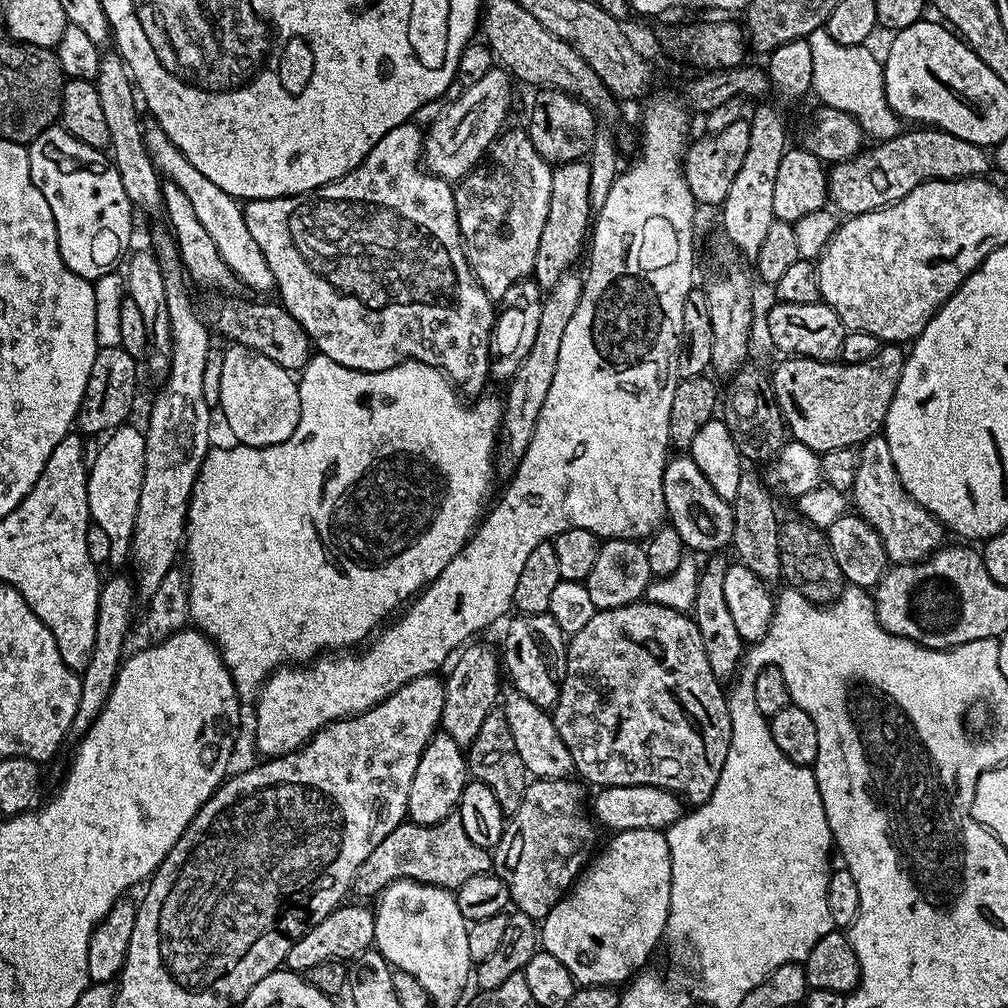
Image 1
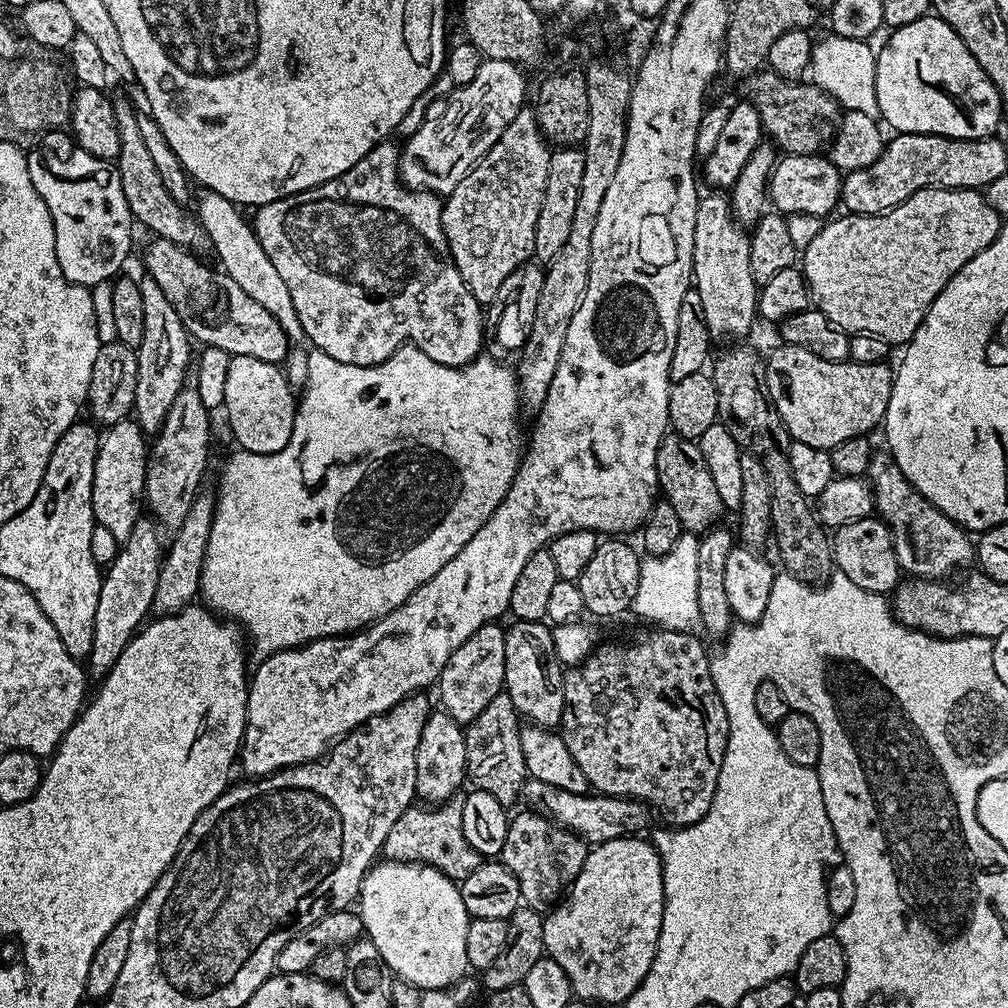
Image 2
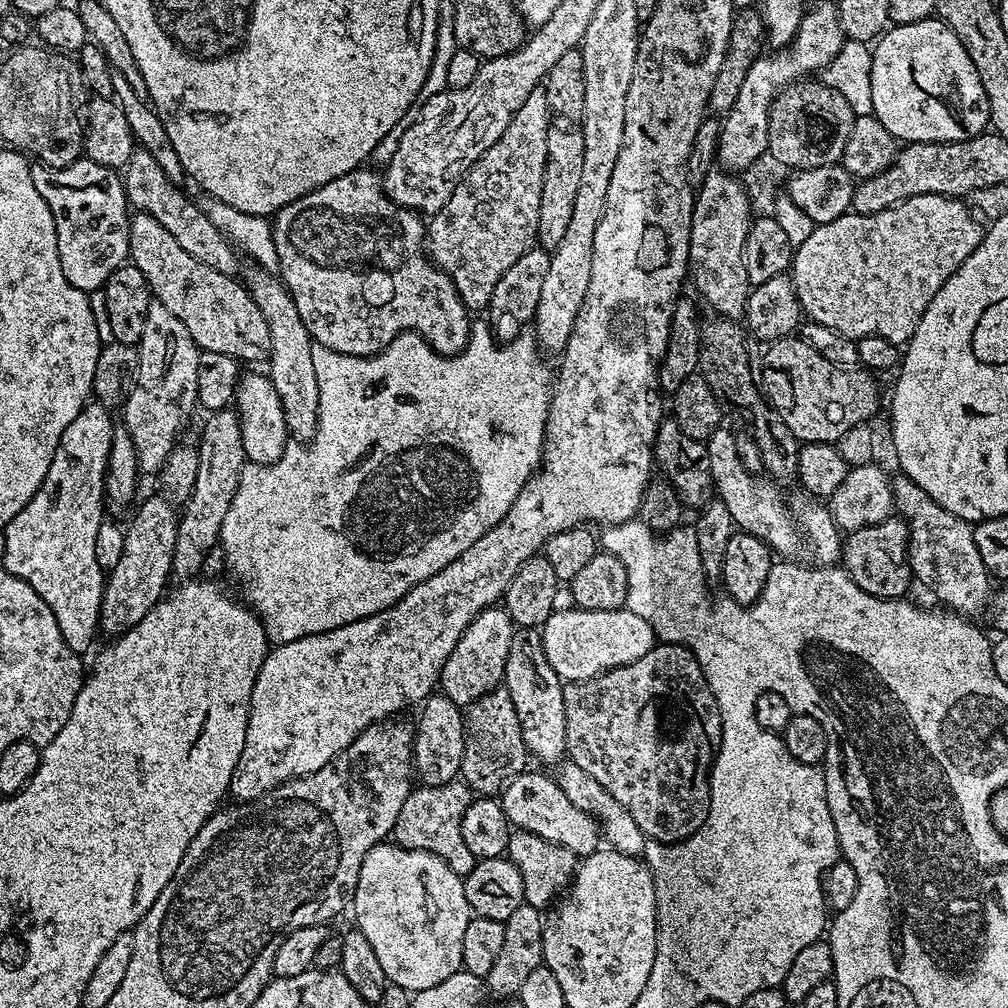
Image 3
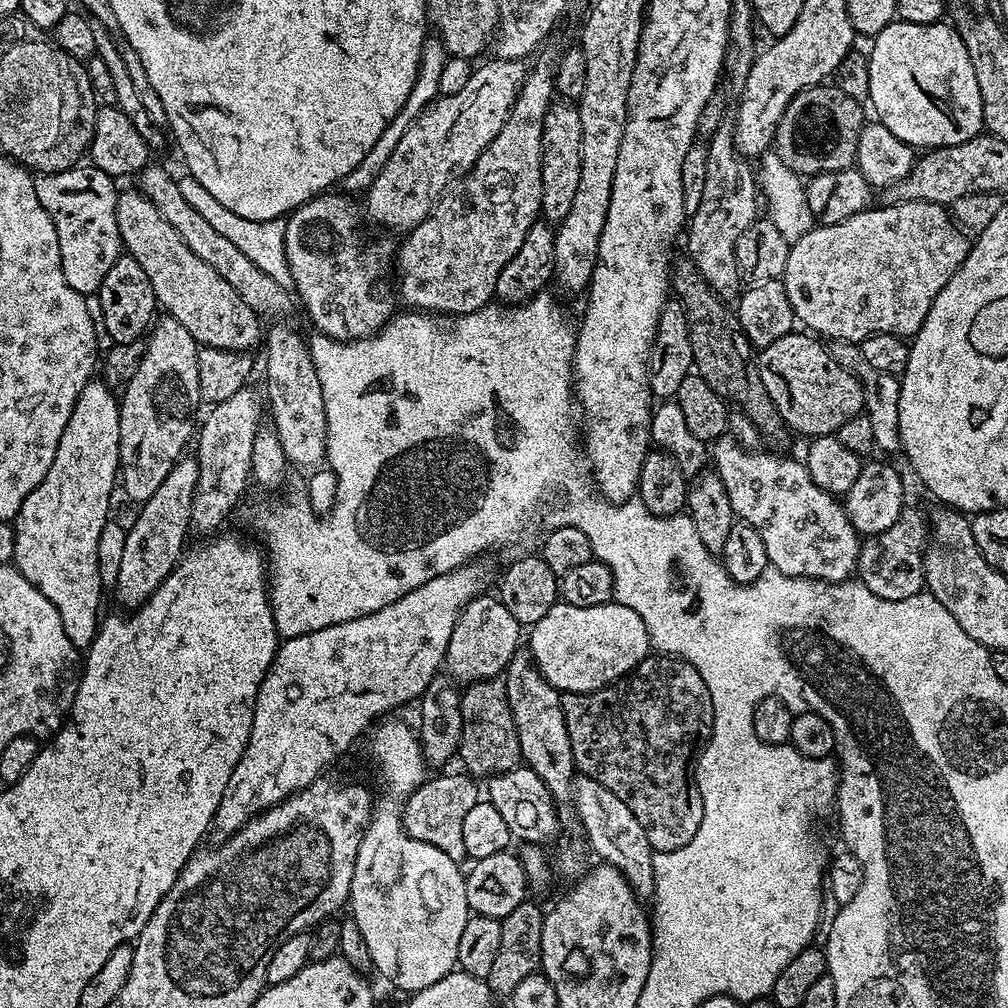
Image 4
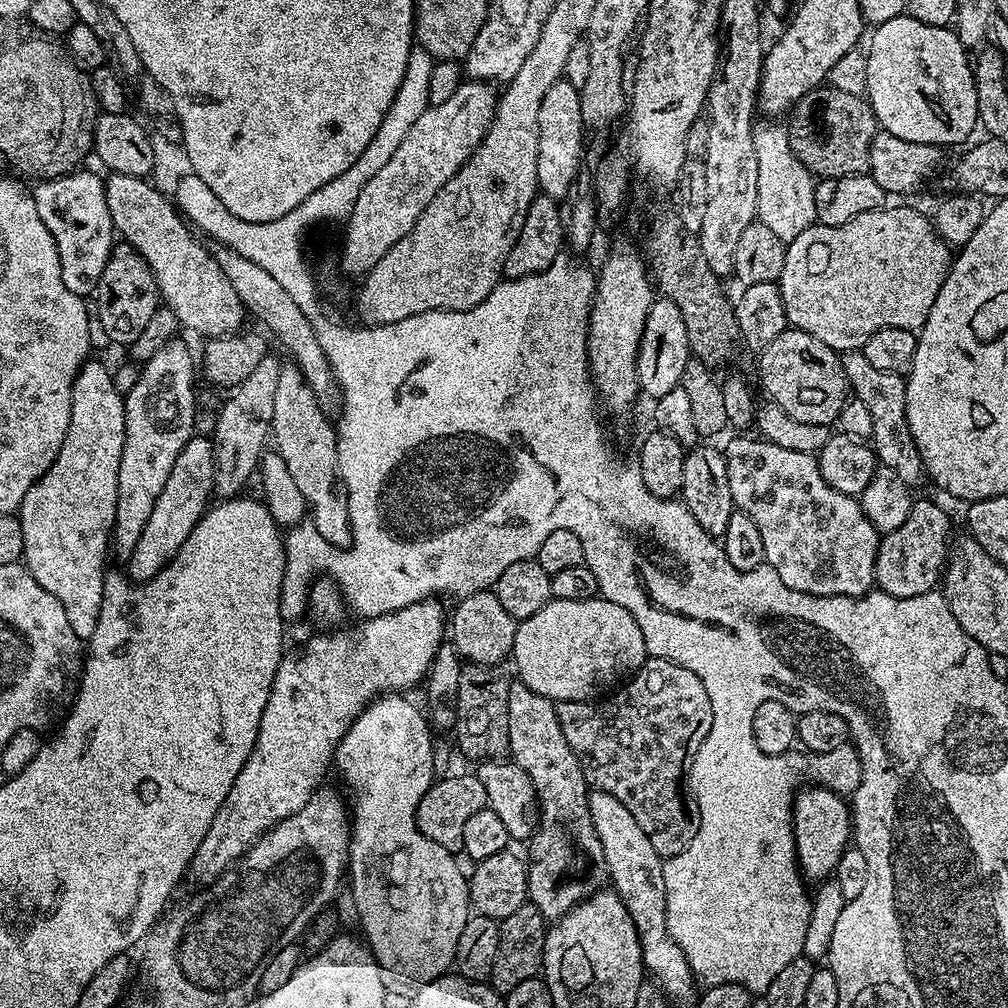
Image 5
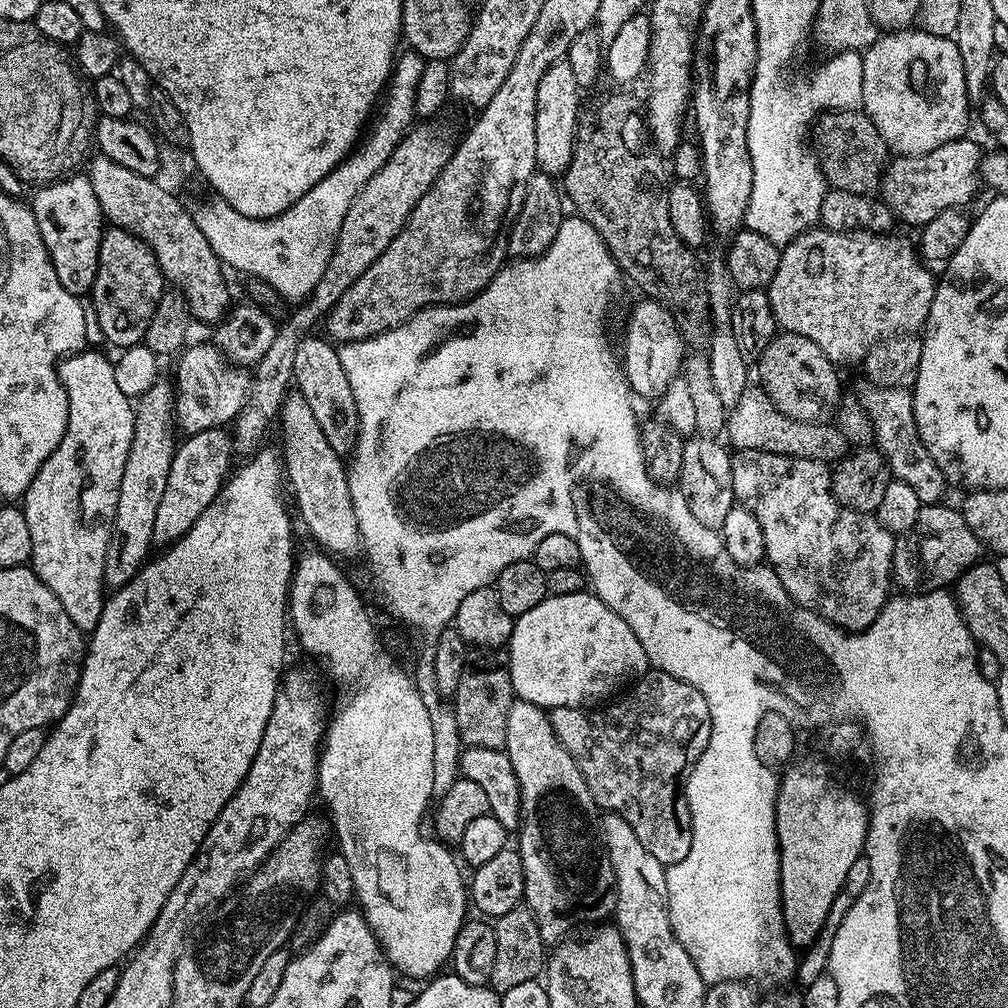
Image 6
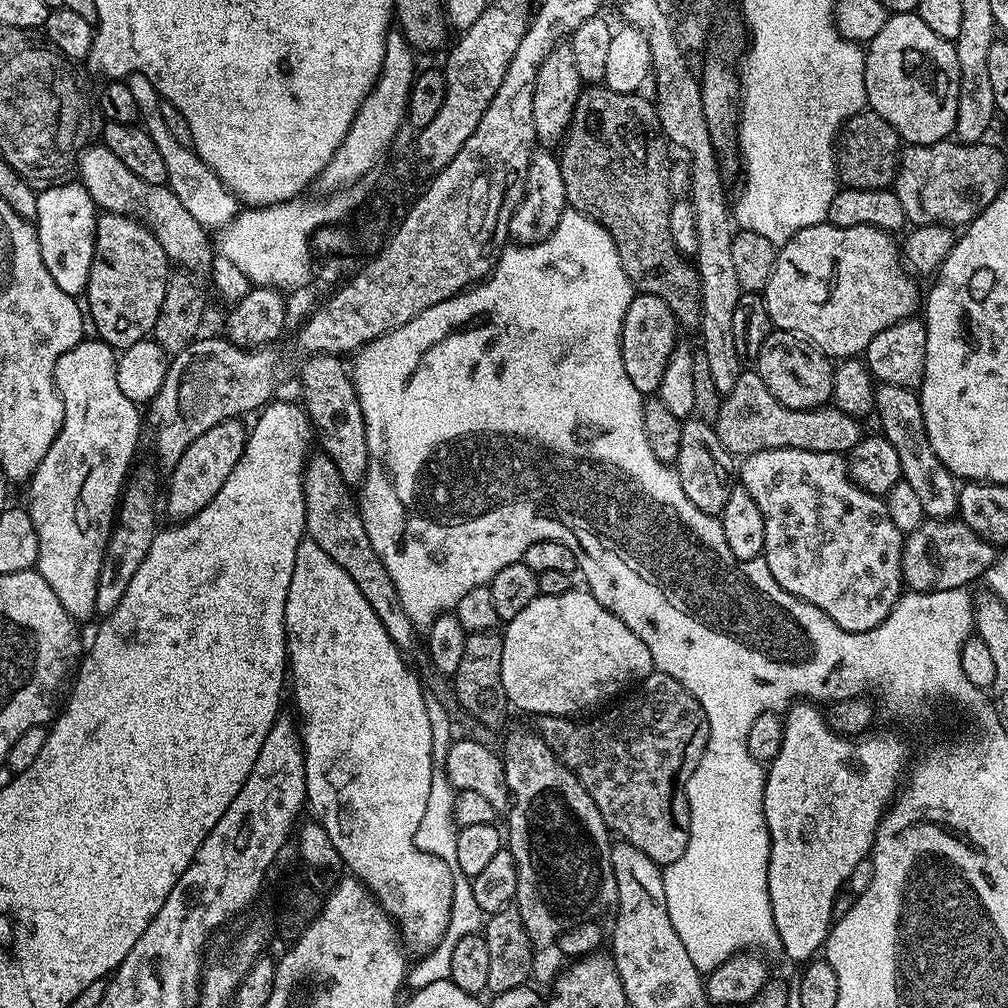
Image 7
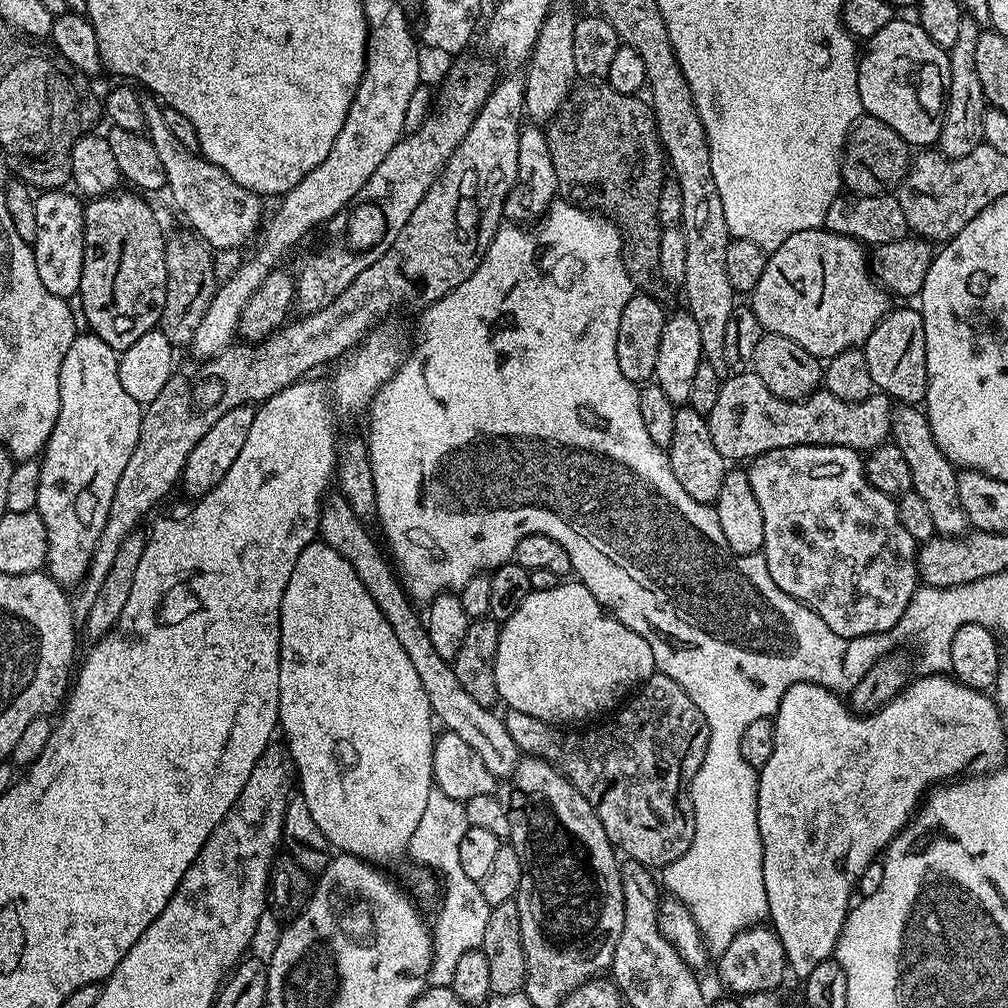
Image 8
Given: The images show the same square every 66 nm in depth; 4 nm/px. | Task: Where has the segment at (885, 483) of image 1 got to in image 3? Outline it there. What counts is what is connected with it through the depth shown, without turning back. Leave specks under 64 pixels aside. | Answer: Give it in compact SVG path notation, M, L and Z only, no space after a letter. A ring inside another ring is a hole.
M896 474L891 477L892 506L901 520L908 525L908 564L917 585L929 588L945 609L964 618L976 618L980 611L989 607L994 595L994 580L988 575L974 546L973 525L950 514L946 506L938 506L909 476Z

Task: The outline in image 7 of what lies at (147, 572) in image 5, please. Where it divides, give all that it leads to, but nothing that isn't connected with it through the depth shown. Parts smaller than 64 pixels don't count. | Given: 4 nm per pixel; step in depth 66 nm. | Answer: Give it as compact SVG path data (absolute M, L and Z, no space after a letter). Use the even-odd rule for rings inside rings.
M237 418L218 422L218 426L210 426L206 434L194 438L190 446L186 446L186 454L178 458L178 462L171 468L168 480L168 512L173 516L173 521L183 522L190 519L202 506L222 490L222 482L230 478L230 470L238 466L238 458L242 458L244 447L248 441L249 429L244 428L245 421Z

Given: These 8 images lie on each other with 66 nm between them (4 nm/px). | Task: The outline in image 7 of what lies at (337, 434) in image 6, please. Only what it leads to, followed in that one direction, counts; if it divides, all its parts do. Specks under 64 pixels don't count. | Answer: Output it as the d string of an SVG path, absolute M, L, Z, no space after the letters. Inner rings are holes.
M309 355L305 360L308 361L300 368L300 384L304 387L302 406L312 422L315 439L324 447L323 455L338 466L338 474L342 474L344 481L349 486L359 486L368 469L366 426L349 369L339 356Z

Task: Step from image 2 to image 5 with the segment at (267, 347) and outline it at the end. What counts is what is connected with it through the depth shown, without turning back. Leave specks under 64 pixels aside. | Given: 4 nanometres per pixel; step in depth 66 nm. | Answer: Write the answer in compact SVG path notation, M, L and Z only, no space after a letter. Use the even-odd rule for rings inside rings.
M111 173L104 180L104 189L106 190L106 206L110 206L113 229L123 243L134 246L134 250L138 250L138 254L146 258L156 279L161 301L167 308L174 310L181 325L185 329L189 328L190 331L197 332L200 338L235 336L241 331L245 327L244 320L246 321L244 303L240 301L238 294L234 294L234 286L230 286L222 266L214 262L211 251L207 247L203 248L196 241L197 233L190 227L189 221L185 219L175 203L143 176Z

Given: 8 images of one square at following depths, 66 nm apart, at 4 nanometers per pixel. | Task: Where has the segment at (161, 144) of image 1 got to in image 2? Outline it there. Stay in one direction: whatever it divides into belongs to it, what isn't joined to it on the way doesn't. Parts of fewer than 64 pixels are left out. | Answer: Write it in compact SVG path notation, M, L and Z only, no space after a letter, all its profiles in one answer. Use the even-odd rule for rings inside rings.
M207 190L199 194L201 196L198 219L206 232L210 234L214 254L220 258L219 267L230 278L234 278L234 282L238 282L238 290L254 298L254 302L259 302L264 309L270 310L270 314L274 314L274 318L278 318L278 326L286 330L289 341L293 345L305 343L302 322L298 322L298 310L294 310L294 302L290 299L290 289L287 288L286 282L282 282L282 277L274 267L274 262L270 262L266 250L262 250L262 242L258 242L255 227L249 221L247 224L243 214L240 213L243 211L226 198L222 198L222 194L214 194Z

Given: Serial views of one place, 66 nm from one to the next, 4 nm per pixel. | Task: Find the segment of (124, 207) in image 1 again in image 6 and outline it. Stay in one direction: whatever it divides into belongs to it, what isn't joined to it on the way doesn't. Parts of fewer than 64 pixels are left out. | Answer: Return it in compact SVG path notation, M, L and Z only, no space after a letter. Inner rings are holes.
M72 174L55 182L45 183L36 192L36 197L30 200L30 207L34 218L38 222L38 230L42 234L42 242L46 246L52 265L58 274L58 282L70 290L70 294L84 298L92 291L92 283L98 270L98 254L100 243L104 237L106 221L104 211L100 208L98 198L94 195L94 186L90 186L87 175Z

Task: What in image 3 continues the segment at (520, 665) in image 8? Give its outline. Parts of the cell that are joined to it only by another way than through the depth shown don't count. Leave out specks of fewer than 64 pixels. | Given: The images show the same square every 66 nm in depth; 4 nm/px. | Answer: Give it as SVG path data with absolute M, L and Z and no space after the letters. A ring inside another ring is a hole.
M567 607L553 611L552 617L542 626L546 659L550 661L550 666L554 666L561 681L593 680L601 672L638 662L642 654L658 643L656 631L650 622L646 622L646 618L638 618L638 614L628 611L627 607L618 610Z

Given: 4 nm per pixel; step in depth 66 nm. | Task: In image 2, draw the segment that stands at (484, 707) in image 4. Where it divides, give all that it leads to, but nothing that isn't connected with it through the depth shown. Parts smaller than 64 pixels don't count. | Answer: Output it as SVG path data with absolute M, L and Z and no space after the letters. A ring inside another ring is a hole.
M503 691L498 693L486 706L486 710L482 710L482 714L478 714L478 718L474 718L474 722L470 722L464 728L464 741L466 742L466 766L468 767L466 776L469 781L473 780L473 785L478 786L479 791L486 794L494 794L494 798L498 798L498 802L502 802L502 806L507 809L513 807L515 800L521 799L524 791L524 782L529 779L526 770L526 762L522 758L522 742L520 741L520 730L522 727L521 717L516 711L514 702L509 698L508 693Z

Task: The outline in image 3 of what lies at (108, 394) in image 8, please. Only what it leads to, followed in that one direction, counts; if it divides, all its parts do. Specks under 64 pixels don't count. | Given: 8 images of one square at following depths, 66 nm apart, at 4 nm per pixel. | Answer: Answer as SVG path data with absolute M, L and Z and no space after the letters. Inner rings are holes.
M89 402L66 426L62 438L58 442L58 450L54 450L54 462L50 462L50 470L42 482L42 486L30 498L30 502L2 530L6 538L6 554L2 557L2 566L10 574L22 578L40 595L54 610L54 618L58 618L58 630L62 630L62 638L66 638L66 646L77 654L95 642L100 626L100 603L104 593L105 573L98 566L98 558L94 554L94 538L98 538L98 526L105 523L104 516L104 472L107 470L107 456L110 454L111 438L114 429L113 413L99 402Z

